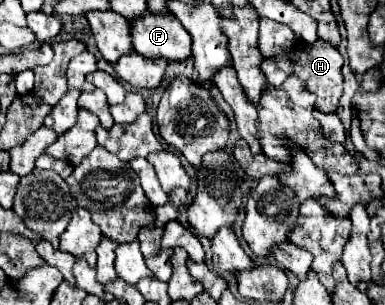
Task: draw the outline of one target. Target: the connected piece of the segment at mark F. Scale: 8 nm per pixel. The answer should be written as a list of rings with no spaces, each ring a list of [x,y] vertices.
[[[143,16],[143,20],[131,22],[133,48],[143,58],[165,58],[165,60],[187,60],[191,56],[191,36],[175,20],[175,16]]]

